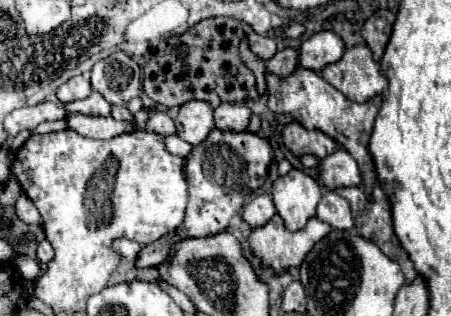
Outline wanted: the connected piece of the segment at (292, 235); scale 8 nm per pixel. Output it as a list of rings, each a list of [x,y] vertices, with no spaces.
[[[276,214],[266,226],[252,230],[252,234],[248,236],[248,246],[250,246],[250,252],[260,258],[260,264],[262,266],[272,268],[274,274],[280,276],[280,274],[284,274],[290,268],[298,268],[302,264],[302,260],[306,258],[306,254],[310,252],[310,248],[318,240],[322,240],[328,232],[330,232],[330,226],[326,222],[320,222],[318,218],[310,218],[308,224],[302,230],[298,230],[298,232],[288,232],[284,228],[282,218]]]

